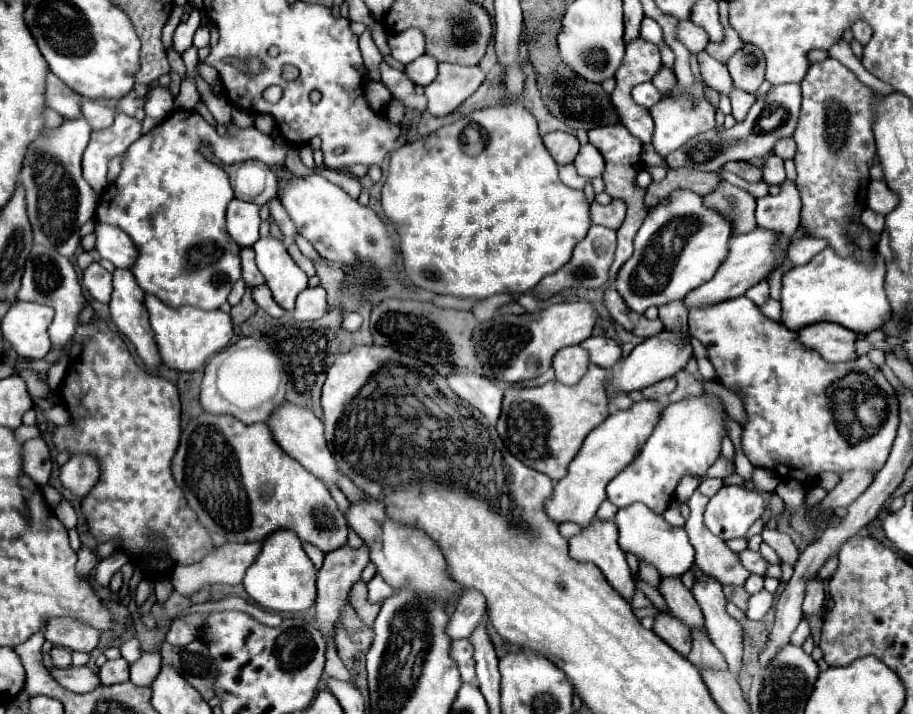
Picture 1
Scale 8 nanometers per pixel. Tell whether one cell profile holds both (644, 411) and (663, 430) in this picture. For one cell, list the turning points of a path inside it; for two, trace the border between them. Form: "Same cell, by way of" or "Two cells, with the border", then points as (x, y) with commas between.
Two cells, with the border (607, 487), (608, 483), (638, 456), (648, 437), (652, 434), (654, 425), (658, 422), (658, 417), (662, 409), (665, 409), (666, 403)

